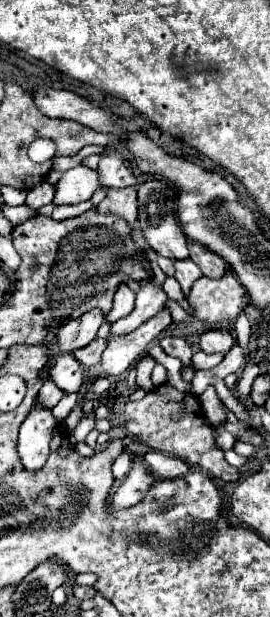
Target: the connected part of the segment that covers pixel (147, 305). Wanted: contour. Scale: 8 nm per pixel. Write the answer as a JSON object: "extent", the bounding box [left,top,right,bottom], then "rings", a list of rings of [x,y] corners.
{"extent":[112,282,166,334],"rings":[[[146,282],[146,284],[140,284],[140,290],[136,294],[136,308],[122,320],[116,320],[112,324],[112,334],[128,334],[132,332],[138,324],[142,324],[146,318],[152,318],[156,316],[164,306],[166,306],[166,292],[152,284],[152,282]]]}

